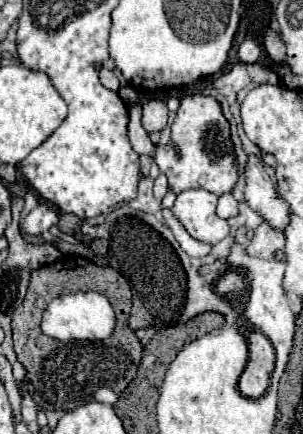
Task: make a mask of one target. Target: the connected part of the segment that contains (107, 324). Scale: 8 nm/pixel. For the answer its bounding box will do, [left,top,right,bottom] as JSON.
[40,292,116,342]

